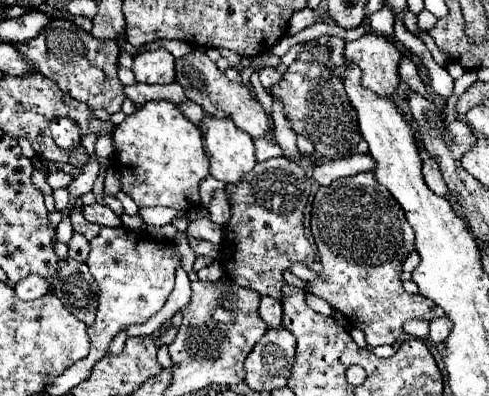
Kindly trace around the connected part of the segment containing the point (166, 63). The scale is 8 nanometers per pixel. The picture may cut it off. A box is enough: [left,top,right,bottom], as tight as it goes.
[132,48,174,84]

